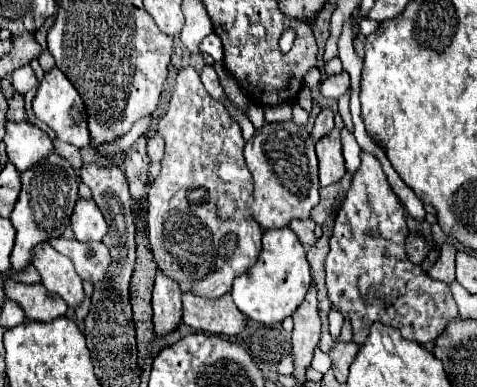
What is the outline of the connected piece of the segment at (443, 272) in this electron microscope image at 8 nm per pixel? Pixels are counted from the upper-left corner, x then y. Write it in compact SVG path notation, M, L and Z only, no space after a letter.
M446 241L444 249L440 251L440 259L430 267L428 275L436 281L452 283L454 281L454 257L456 257L456 249L452 247L450 241Z

